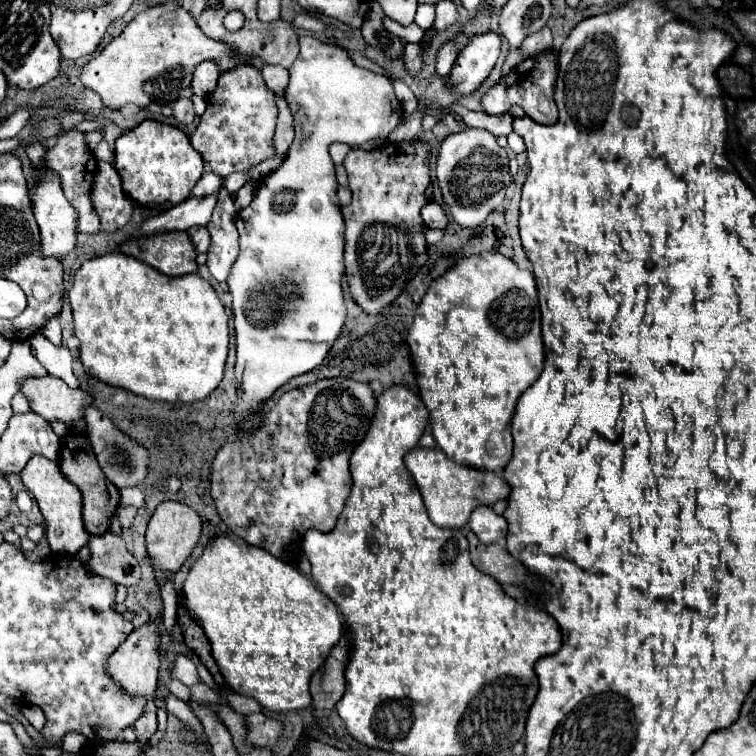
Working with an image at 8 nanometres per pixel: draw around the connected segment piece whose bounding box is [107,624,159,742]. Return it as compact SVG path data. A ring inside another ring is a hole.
M151 624L135 628L127 640L109 656L107 662L107 674L113 678L129 696L143 696L147 702L145 714L135 722L135 732L139 740L147 740L157 730L157 716L155 716L155 692L157 692L157 676L159 676L159 630Z

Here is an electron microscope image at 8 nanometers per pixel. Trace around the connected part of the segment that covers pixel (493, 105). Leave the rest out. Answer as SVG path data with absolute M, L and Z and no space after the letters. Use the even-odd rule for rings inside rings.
M553 48L545 50L545 52L537 54L537 56L525 58L517 68L513 68L513 72L509 72L491 90L485 92L485 96L481 98L483 112L499 116L499 114L509 112L511 106L521 106L527 112L527 116L531 116L535 122L555 124L555 120L559 116L557 104L555 104L555 98L553 98L557 70L559 70L559 56L557 56L557 52Z

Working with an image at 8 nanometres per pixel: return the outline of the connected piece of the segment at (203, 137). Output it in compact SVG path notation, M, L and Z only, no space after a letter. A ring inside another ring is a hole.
M235 66L221 74L217 88L207 100L207 110L189 140L203 160L209 162L213 172L227 178L231 172L245 172L275 154L275 122L275 96L271 90L267 90L261 72L253 66Z

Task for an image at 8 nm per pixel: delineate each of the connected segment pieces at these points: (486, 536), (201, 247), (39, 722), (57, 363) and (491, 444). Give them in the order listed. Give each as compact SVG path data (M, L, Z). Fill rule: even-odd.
M477 508L471 514L469 528L483 544L493 544L505 540L507 536L507 520L495 514L491 508Z
M195 226L195 228L191 228L191 230L189 230L189 236L191 236L191 242L195 244L195 250L197 250L197 252L207 252L211 238L209 238L209 232L207 232L205 226Z
M23 706L21 712L23 712L23 716L29 720L29 724L31 724L35 730L43 730L43 726L45 726L45 716L43 716L43 712L41 712L37 706Z
M41 332L33 334L29 338L29 344L35 350L37 360L47 368L49 374L61 378L67 386L73 386L73 388L79 386L79 382L77 382L77 378L73 374L73 368L71 368L73 358L71 358L71 354L69 354L69 350L65 346L51 344Z
M499 252L463 258L427 290L417 308L407 344L417 368L419 396L429 410L431 432L437 446L463 466L479 470L505 468L513 451L513 437L507 428L517 398L539 378L545 362L535 276Z

